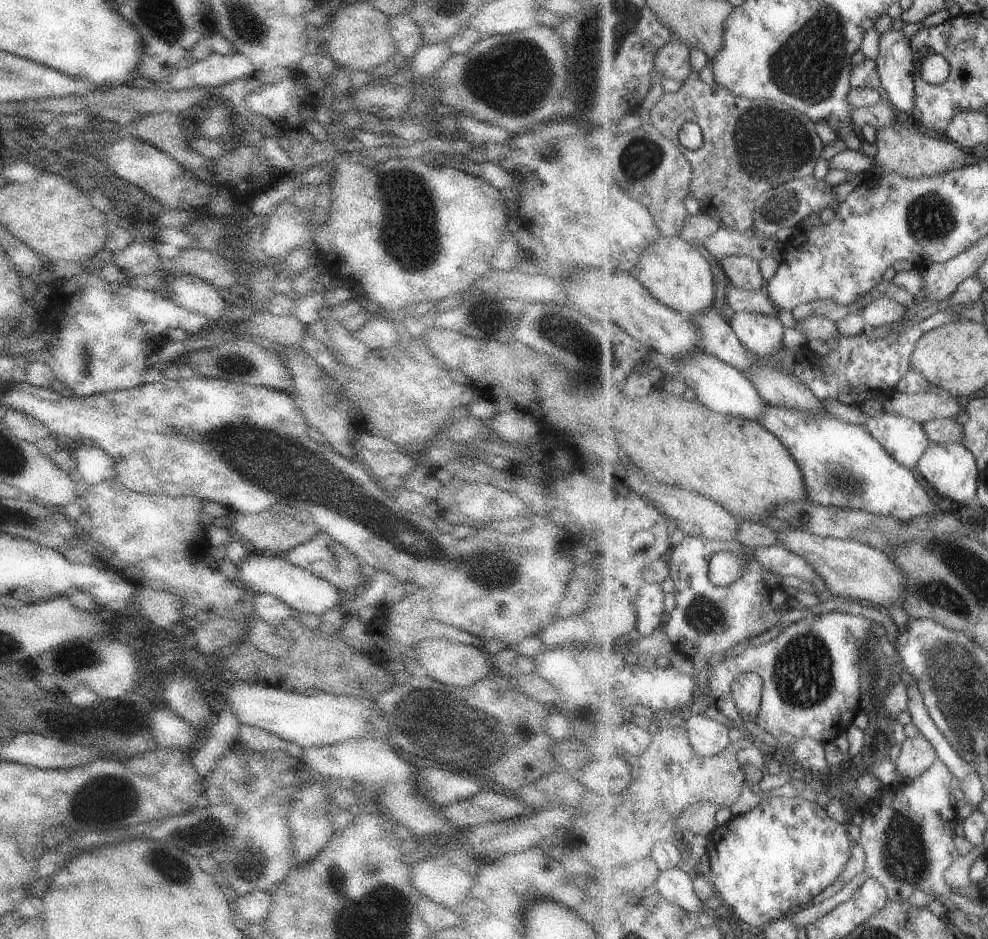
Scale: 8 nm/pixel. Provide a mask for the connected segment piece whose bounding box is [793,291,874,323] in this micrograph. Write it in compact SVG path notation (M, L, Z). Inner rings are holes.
M874 292L867 293L862 299L850 305L844 305L835 299L819 299L810 303L802 304L793 311L796 320L818 314L832 320L834 323L853 314L859 314L865 311L869 306L869 296L874 296Z

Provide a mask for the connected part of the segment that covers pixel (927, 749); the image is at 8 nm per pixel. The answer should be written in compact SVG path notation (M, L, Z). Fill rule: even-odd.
M920 734L917 738L905 740L896 765L898 773L902 777L914 780L931 770L932 766L939 760L939 754L932 742Z

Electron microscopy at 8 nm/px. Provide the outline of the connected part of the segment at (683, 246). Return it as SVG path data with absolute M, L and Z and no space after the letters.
M680 234L664 235L658 243L644 252L643 260L630 274L660 302L692 317L708 313L716 304L716 276L710 260L702 252L698 252L692 243L683 240Z

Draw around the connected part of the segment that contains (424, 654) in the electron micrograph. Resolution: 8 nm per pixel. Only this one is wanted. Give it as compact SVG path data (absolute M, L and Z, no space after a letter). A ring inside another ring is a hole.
M427 639L415 648L421 666L428 675L444 685L467 688L487 678L495 669L491 659L483 651L471 645L442 639Z

